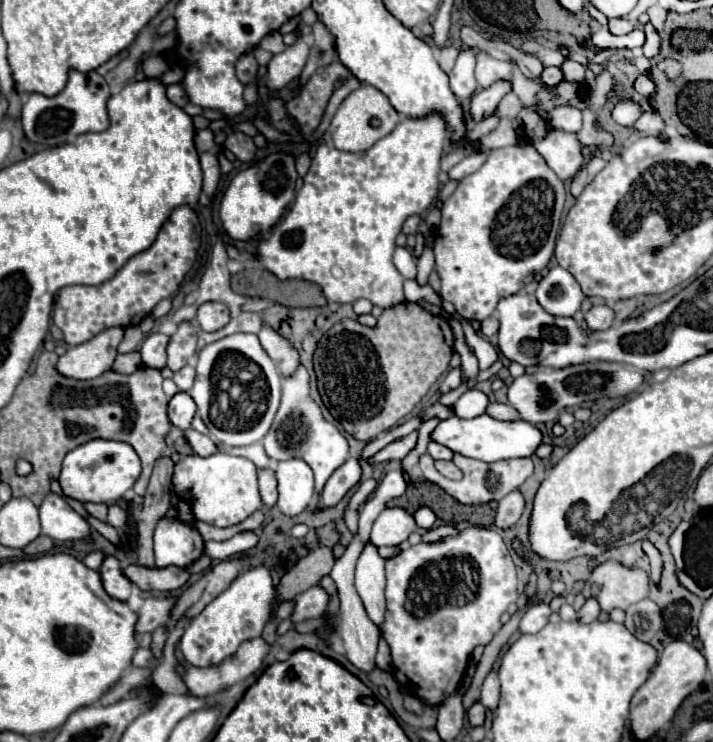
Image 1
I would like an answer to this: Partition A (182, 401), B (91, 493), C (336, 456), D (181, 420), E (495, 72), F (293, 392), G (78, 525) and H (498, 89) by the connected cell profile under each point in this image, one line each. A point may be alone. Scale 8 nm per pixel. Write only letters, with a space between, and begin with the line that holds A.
A D
B
C F
E
G
H

